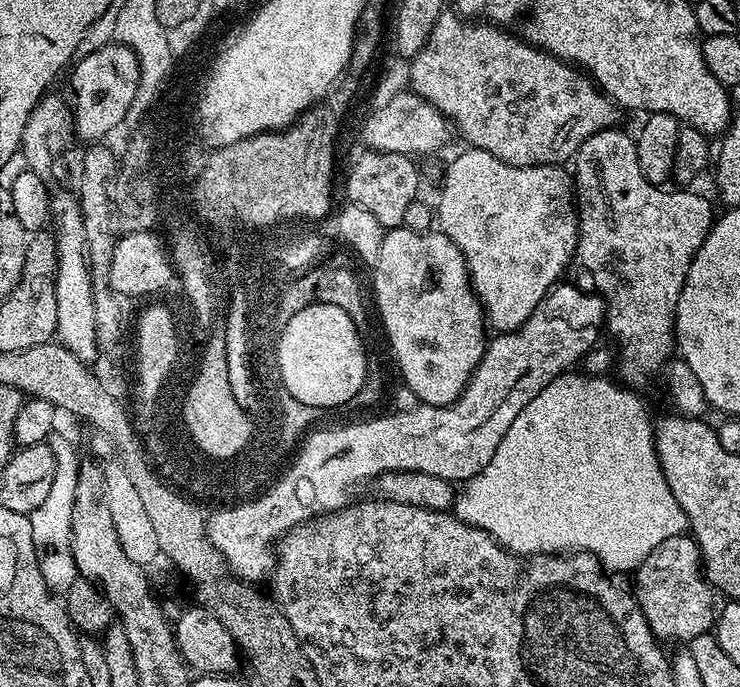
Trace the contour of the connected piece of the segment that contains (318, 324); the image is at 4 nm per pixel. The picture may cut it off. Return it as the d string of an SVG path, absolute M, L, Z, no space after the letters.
M314 303L301 312L296 321L288 324L288 332L282 334L282 379L288 380L288 388L292 390L294 398L317 410L336 408L339 404L347 405L352 401L363 385L370 363L369 357L364 357L364 344L360 339L362 333L354 326L349 315L336 306Z

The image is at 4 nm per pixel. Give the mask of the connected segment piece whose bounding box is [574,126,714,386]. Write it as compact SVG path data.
M620 126L603 128L598 134L586 138L582 146L577 150L574 157L574 199L576 202L576 215L578 217L578 242L576 243L576 254L574 257L575 267L580 267L586 275L592 279L591 287L595 289L598 295L604 300L606 309L606 332L616 339L616 344L620 347L620 356L618 352L618 368L620 364L619 379L625 385L637 386L644 384L656 371L663 369L665 365L673 359L674 349L676 348L676 307L678 298L682 294L682 286L686 282L686 274L690 270L690 262L694 262L694 254L702 246L702 242L708 237L708 231L711 230L714 223L712 216L712 204L704 196L699 196L696 192L667 192L667 187L659 184L651 184L642 174L642 166L638 166L638 150L636 141L631 135L620 129Z

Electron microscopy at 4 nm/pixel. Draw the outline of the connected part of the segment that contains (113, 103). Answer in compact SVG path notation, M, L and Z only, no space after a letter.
M113 42L102 46L102 50L94 50L94 54L79 57L71 72L72 88L76 91L76 104L74 100L71 105L75 135L85 142L103 141L103 136L125 123L139 84L139 60L132 48Z

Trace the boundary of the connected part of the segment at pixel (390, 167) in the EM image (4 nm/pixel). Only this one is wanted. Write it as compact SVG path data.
M364 150L348 172L347 203L362 206L362 210L370 210L370 214L378 218L385 230L401 227L410 202L418 198L419 192L416 191L420 188L420 172L416 169L416 164L417 161L410 156Z

